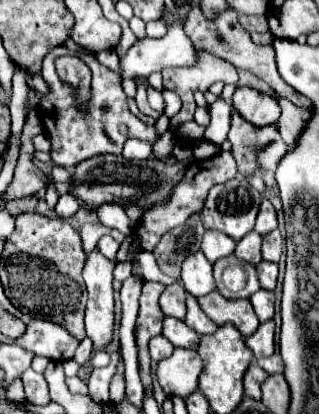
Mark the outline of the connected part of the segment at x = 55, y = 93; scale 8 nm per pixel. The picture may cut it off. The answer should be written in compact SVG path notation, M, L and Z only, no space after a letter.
M65 46L53 48L47 58L43 60L43 78L49 84L49 92L43 96L39 104L39 114L43 128L51 140L51 162L55 166L63 168L75 168L79 162L89 160L91 156L99 154L121 154L121 148L125 140L129 138L143 138L143 140L155 140L157 132L153 126L147 126L141 122L137 116L133 116L127 108L127 96L121 88L121 76L107 66L103 66L95 54L77 54L93 72L93 82L91 82L91 100L87 104L87 112L79 112L75 104L75 94L69 86L65 84L55 84L55 58L73 54Z

